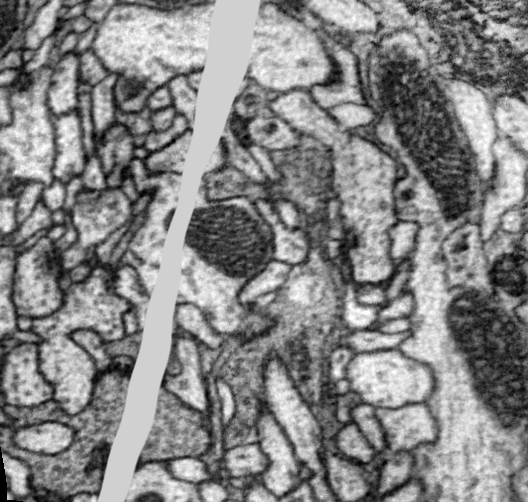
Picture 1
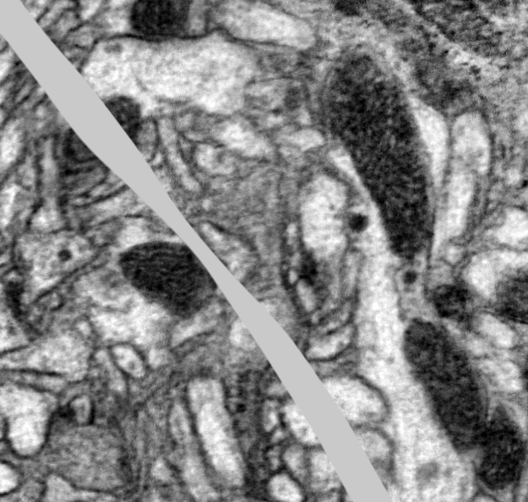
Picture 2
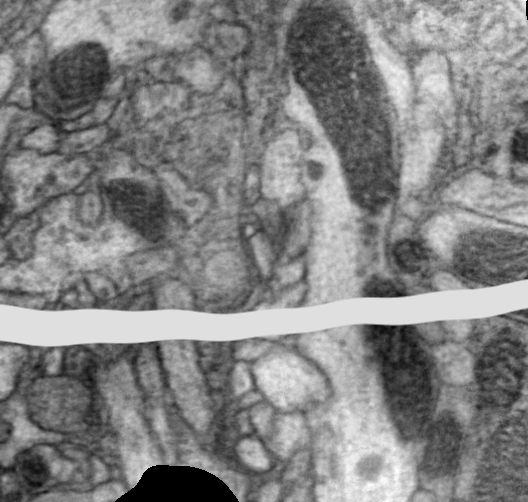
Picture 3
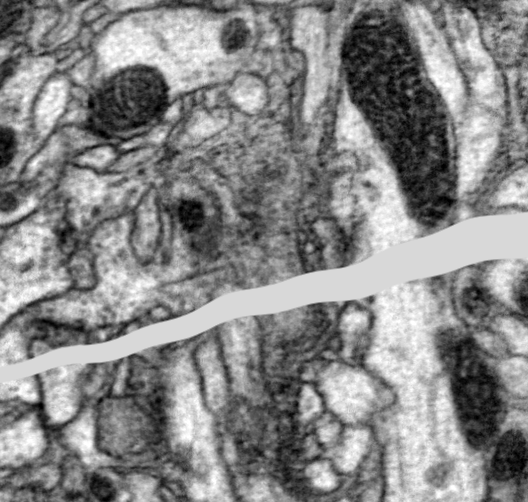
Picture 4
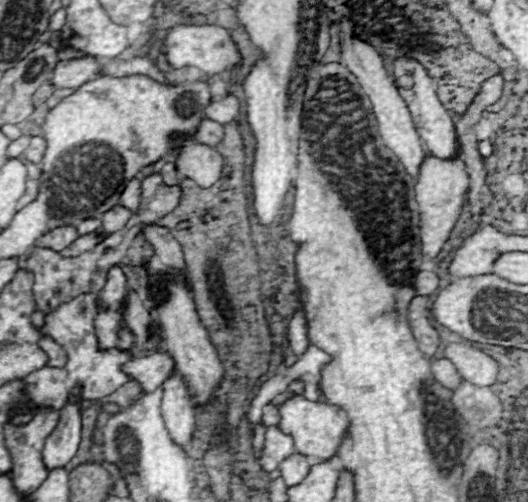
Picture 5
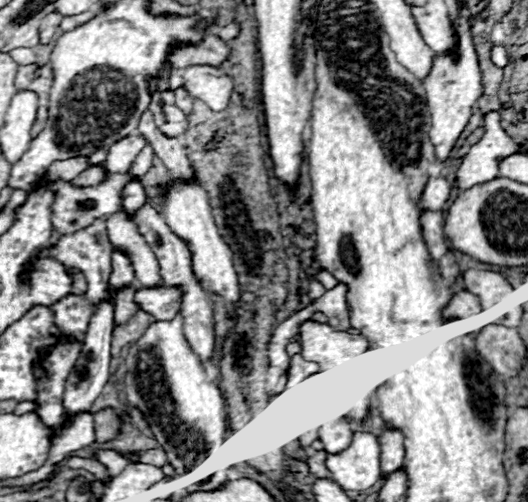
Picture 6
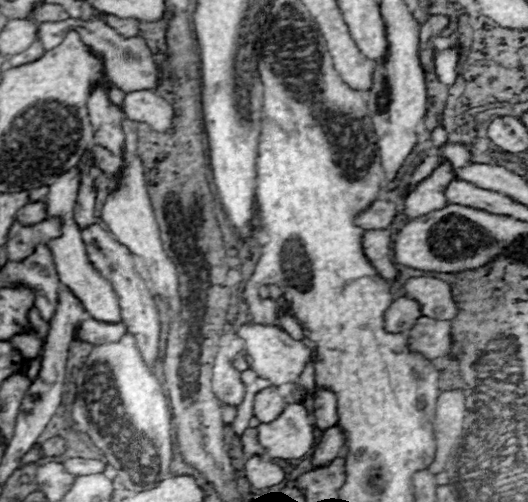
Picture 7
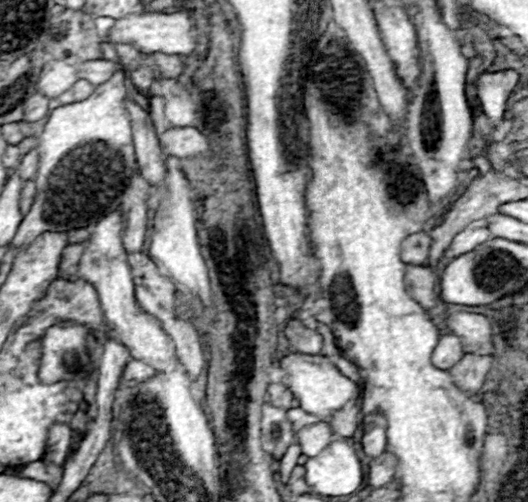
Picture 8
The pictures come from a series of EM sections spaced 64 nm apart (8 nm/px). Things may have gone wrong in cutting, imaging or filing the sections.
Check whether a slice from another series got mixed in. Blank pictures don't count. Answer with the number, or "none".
none

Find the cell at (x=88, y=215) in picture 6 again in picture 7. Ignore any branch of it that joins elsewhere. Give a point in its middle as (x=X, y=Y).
(x=23, y=241)

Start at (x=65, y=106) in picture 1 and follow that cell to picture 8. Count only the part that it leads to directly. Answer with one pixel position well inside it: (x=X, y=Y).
(x=1, y=232)

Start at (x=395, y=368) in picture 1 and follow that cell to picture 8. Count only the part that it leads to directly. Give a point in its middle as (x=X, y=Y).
(x=314, y=379)

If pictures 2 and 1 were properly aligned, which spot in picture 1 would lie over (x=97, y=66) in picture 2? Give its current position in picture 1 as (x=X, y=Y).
(x=109, y=38)

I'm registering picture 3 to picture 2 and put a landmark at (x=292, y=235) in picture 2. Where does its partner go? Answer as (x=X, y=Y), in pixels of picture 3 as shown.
(x=252, y=186)

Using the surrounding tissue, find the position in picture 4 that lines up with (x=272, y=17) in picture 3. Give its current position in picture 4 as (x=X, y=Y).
(x=327, y=39)

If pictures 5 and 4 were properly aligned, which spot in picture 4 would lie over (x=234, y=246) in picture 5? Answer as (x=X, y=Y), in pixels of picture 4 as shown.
(x=270, y=172)

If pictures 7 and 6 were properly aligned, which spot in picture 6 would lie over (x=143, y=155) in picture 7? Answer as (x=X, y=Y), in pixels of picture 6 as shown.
(x=196, y=128)

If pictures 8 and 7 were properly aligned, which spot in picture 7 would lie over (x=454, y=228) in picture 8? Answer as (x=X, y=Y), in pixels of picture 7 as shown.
(x=406, y=191)

